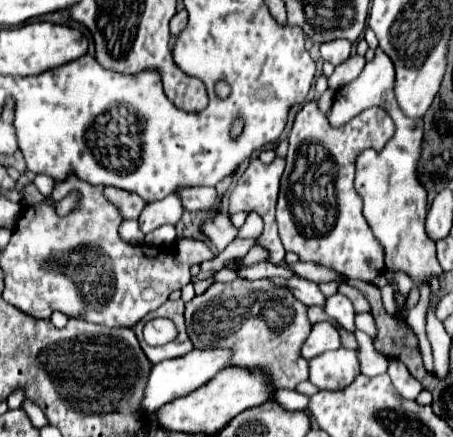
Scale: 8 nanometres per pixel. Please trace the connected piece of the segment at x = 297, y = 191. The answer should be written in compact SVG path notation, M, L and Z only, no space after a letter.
M317 100L303 104L289 134L287 168L277 202L279 238L287 252L295 252L301 262L327 266L347 278L369 282L383 272L383 246L371 234L367 220L363 220L353 176L357 156L367 148L383 148L391 136L391 118L379 108L361 112L341 128L331 128Z

